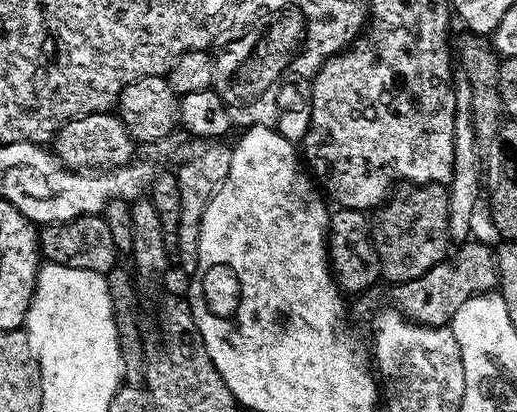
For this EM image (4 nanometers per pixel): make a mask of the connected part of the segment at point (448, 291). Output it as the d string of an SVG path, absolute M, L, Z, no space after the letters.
M468 240L460 243L444 262L435 263L423 276L396 287L400 309L406 318L422 322L424 326L449 326L455 312L477 294L488 294L498 289L497 255L494 247Z

